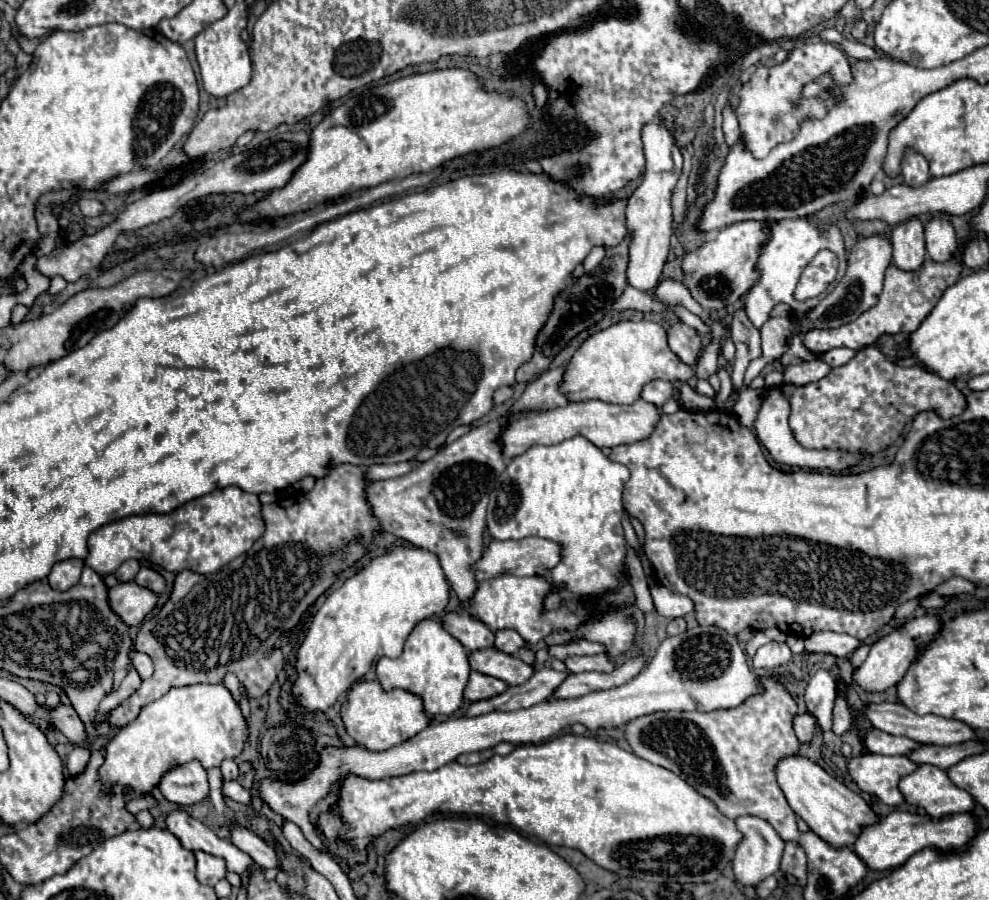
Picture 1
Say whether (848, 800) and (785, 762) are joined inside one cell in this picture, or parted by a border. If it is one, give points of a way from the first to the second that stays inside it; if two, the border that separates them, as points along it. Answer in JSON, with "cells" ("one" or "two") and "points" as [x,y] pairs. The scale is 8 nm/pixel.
{"cells":"one","points":[[847,801],[824,793],[810,773]]}

